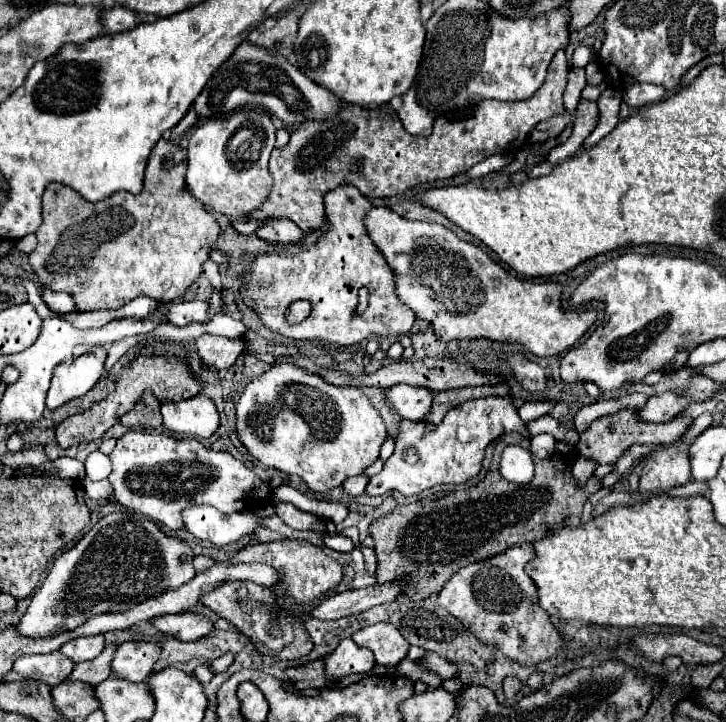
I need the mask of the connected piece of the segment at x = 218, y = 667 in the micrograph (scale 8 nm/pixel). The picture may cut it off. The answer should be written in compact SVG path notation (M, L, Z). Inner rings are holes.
M224 653L222 657L214 659L214 661L210 663L210 667L212 667L216 673L220 673L220 671L226 671L232 663L234 663L234 655L232 655L232 653Z

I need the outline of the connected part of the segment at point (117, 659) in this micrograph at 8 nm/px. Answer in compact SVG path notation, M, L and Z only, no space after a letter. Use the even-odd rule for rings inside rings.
M126 641L118 645L116 655L112 659L112 669L116 677L128 681L144 681L152 675L154 663L160 659L162 645L154 641Z

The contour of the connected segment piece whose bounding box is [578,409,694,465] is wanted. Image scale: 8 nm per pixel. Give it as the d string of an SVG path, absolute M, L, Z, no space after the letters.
M620 409L614 415L606 415L596 419L582 435L580 435L580 443L578 443L578 451L584 457L596 459L600 465L614 465L618 461L618 457L634 443L638 445L672 445L674 441L678 441L694 423L692 417L686 415L678 415L666 423L648 423L642 421L638 411L632 409Z

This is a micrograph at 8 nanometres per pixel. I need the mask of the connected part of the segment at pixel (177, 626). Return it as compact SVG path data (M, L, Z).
M190 611L176 615L162 615L158 619L152 619L150 623L154 623L162 633L182 641L198 641L214 629L214 621L208 615L198 615Z

